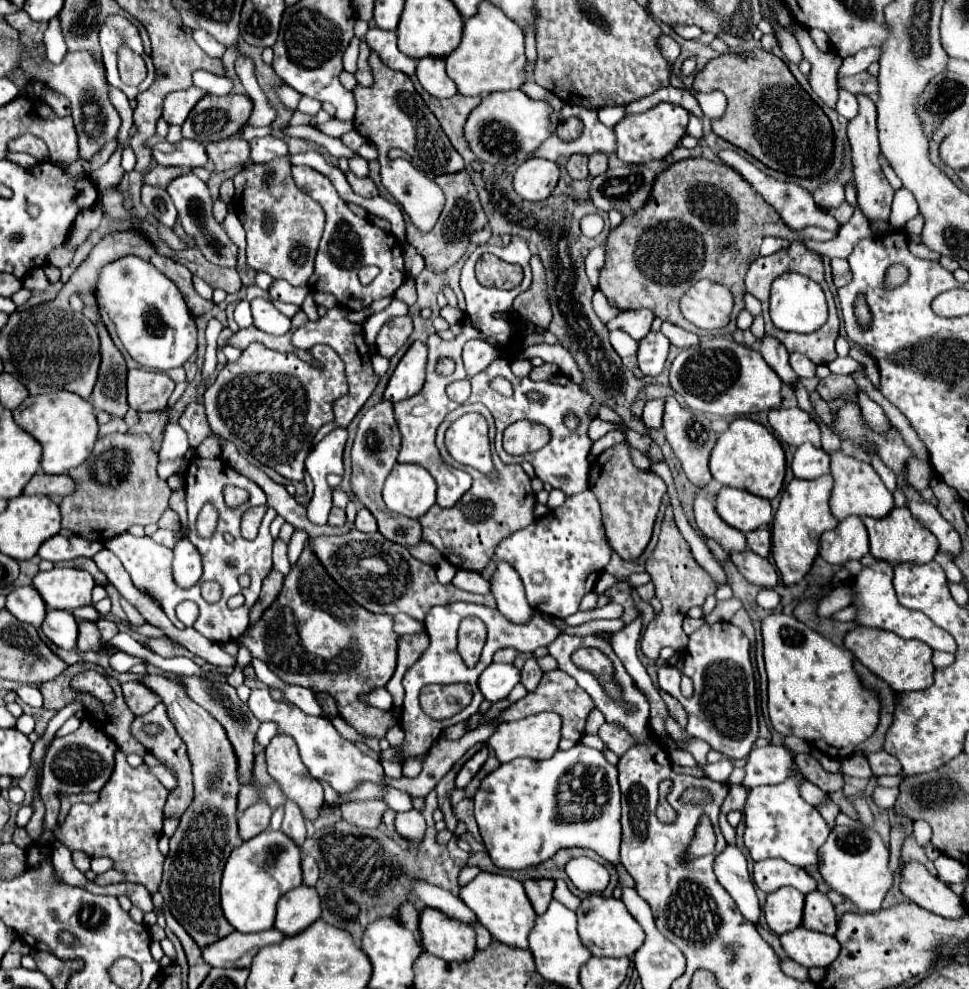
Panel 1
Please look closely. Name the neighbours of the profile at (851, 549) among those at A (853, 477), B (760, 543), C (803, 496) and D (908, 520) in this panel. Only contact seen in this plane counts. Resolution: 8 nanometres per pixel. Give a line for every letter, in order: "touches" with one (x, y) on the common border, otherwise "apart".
A: touches (851, 515)
B: apart
C: touches (822, 534)
D: touches (867, 533)

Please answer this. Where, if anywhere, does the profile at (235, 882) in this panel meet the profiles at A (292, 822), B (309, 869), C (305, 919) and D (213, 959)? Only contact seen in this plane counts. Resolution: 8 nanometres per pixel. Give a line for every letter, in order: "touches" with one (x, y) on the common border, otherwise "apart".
A: touches (290, 838)
B: touches (301, 869)
C: touches (278, 900)
D: touches (252, 932)

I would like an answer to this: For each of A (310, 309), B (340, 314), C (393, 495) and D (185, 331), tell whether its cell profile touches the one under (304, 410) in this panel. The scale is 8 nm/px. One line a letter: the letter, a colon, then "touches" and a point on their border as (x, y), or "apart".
A: apart
B: touches (331, 348)
C: apart
D: apart

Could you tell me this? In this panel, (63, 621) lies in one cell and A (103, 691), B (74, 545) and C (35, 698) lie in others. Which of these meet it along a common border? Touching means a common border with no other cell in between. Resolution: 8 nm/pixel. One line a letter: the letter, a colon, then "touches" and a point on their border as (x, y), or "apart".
A: apart
B: apart
C: apart

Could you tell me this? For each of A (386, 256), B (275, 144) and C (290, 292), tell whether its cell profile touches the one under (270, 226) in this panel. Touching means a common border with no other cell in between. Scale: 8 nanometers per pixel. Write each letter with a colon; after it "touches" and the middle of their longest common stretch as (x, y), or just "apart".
A: touches (324, 219)
B: touches (272, 161)
C: touches (290, 282)

